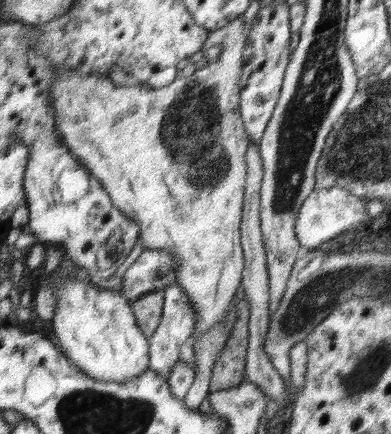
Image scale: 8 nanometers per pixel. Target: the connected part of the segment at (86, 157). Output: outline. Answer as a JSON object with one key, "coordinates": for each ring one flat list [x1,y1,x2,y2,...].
{"coordinates":[[237,16,235,20,232,20,230,24,222,29,212,31,206,41,206,47,209,49,214,45,222,45,223,52,219,55,216,61,212,61,211,64,202,71,210,71,210,75,202,81,202,79,194,79,192,87,190,87,190,79,184,77,178,77,175,83,172,83,169,87,164,89,152,89,149,85,130,85,120,86,116,85,110,77,86,77,82,71,78,69,70,69,70,71,62,71,56,79,56,85,52,87,52,104,58,108,59,123,58,128,60,134,64,138,64,142,72,150,72,153,76,153,76,157,80,158,80,161,84,165,88,165,88,169,92,170,94,179,101,180,103,185,107,188,107,191,112,197,115,207,120,209,124,216,131,216,133,220,136,220,142,226,141,239,144,240,150,248,155,250,169,251,174,254,180,263,179,268,179,283,184,291,192,300,192,307,197,317,197,322,192,332,193,346,196,345,196,339,202,337,204,332,207,332,208,328,215,327,216,324,223,324,226,317,230,315,230,307,232,307,232,299,238,291,238,285,242,281,242,274,244,269,244,254,243,249,240,247,240,217,242,217,244,206,244,191,246,187,247,178,247,165,246,165,246,152,251,145,251,135,248,135,243,122,242,111,240,111,241,95,242,95,242,75,243,67,245,64,244,49,246,49,246,43,248,41,248,33,250,29,245,29,242,22,242,16]]}

